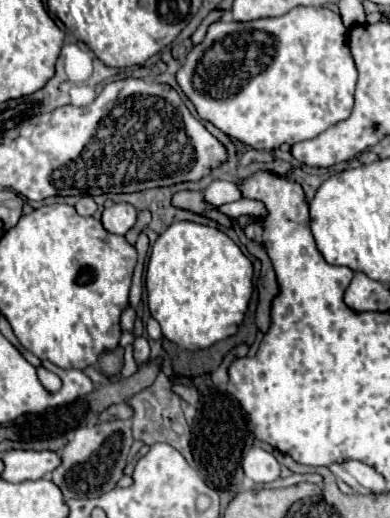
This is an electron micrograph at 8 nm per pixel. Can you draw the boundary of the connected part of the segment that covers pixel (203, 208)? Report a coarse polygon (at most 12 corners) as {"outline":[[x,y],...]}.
{"outline":[[179,191],[173,205],[231,225],[227,215],[203,201],[201,191]]}

